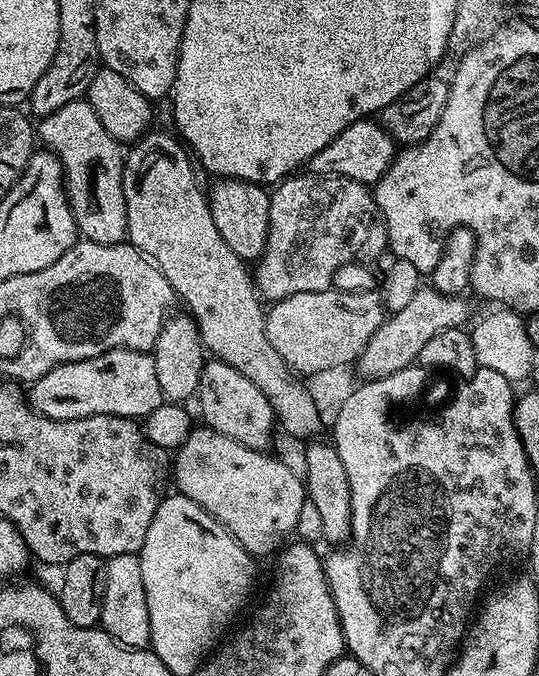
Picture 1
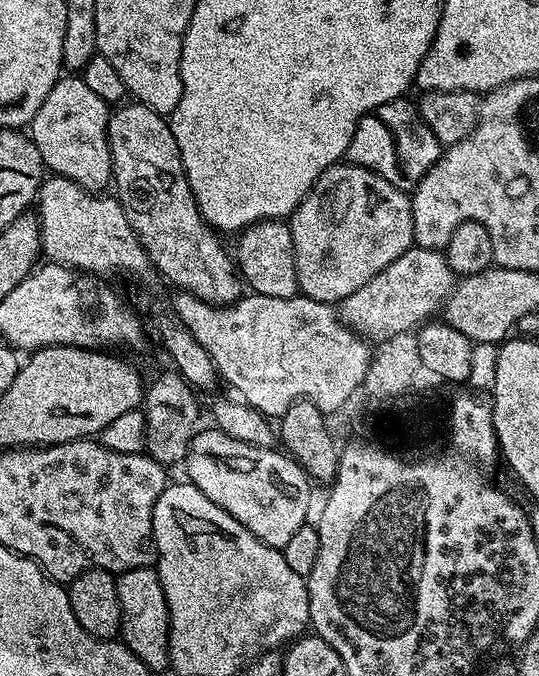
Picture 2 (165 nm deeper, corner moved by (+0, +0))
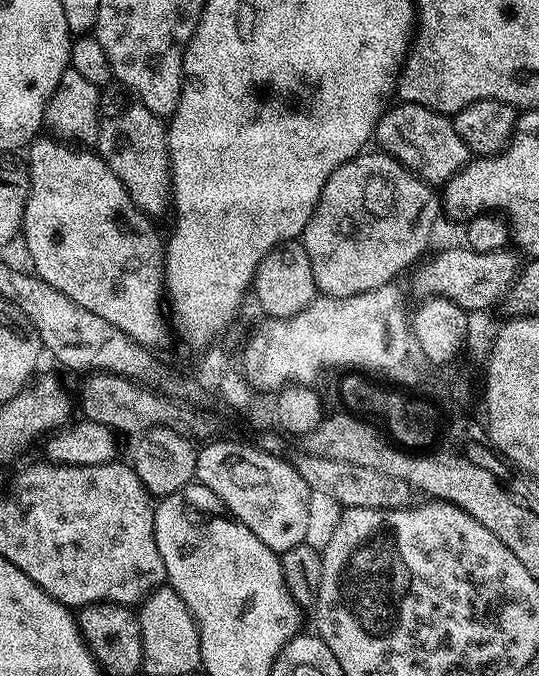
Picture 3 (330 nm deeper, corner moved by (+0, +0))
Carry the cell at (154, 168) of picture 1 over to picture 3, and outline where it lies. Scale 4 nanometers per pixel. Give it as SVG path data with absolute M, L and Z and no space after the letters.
M113 82L100 93L100 129L95 147L126 186L130 198L149 217L157 218L172 204L172 163L168 157L166 124L131 92Z

